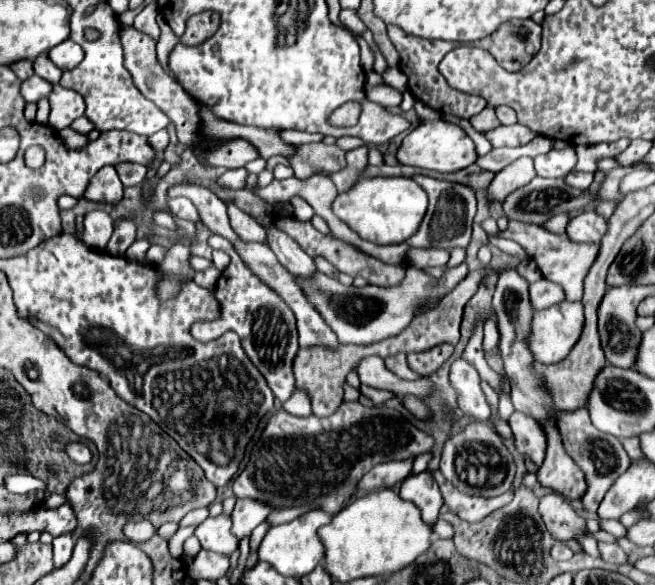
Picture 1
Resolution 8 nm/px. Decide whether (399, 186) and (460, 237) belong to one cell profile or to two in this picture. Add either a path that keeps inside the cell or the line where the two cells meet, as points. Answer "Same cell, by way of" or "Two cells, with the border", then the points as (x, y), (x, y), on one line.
Two cells, with the border (406, 242), (418, 230), (429, 203), (424, 189), (412, 179)

